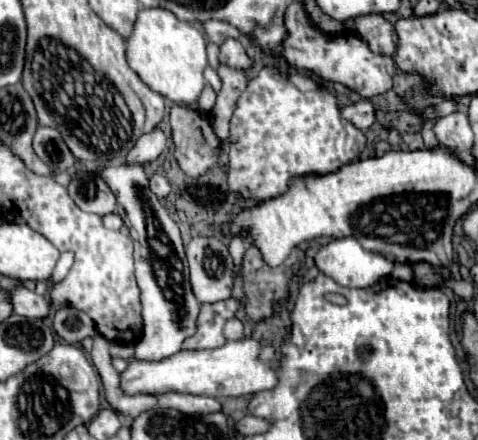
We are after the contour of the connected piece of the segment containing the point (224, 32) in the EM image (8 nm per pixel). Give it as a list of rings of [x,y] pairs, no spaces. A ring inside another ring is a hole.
[[[208,20],[208,22],[204,22],[204,28],[206,28],[206,34],[210,36],[210,40],[216,44],[222,44],[226,38],[240,38],[242,36],[240,30],[228,22]]]

